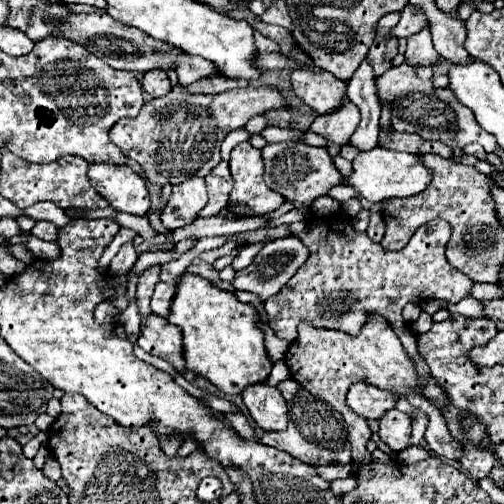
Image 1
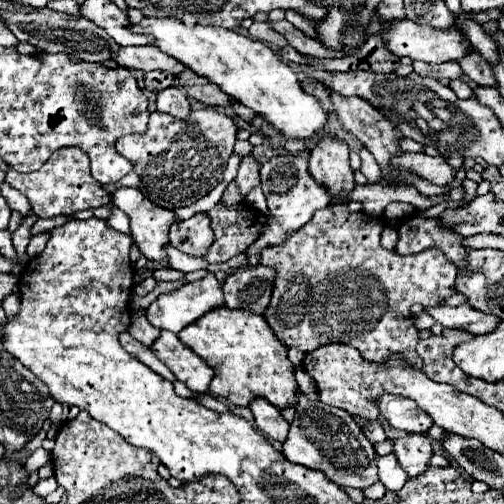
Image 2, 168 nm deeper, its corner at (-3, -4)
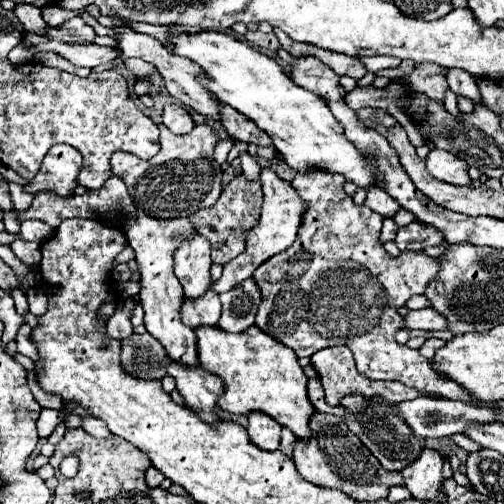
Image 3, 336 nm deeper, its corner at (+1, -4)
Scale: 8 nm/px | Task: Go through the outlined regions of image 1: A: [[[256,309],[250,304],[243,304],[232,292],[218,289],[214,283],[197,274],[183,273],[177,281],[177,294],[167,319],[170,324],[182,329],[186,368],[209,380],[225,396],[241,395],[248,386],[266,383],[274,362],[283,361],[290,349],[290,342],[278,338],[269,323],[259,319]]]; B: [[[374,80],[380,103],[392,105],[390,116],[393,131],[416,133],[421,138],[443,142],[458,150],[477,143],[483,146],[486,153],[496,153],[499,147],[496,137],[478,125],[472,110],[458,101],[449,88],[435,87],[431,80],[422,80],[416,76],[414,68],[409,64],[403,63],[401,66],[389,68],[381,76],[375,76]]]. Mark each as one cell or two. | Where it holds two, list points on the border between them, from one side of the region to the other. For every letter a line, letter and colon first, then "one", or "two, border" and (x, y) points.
A: two, border (259, 319), (257, 326), (264, 334), (263, 343), (265, 351), (273, 362)
B: one

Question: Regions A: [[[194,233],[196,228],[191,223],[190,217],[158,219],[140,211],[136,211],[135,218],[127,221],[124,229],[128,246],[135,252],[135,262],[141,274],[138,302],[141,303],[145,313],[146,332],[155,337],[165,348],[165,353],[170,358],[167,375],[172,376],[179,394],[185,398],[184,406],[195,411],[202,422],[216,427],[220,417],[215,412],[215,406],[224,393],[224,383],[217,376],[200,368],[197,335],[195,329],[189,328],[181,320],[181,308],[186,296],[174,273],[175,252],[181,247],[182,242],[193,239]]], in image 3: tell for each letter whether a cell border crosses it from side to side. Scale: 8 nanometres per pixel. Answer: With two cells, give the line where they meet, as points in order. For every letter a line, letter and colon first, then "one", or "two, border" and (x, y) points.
A: two, border (170, 361), (185, 365), (199, 367)

